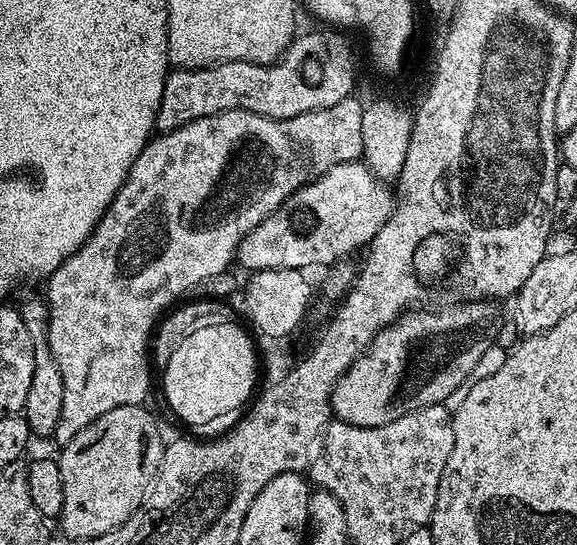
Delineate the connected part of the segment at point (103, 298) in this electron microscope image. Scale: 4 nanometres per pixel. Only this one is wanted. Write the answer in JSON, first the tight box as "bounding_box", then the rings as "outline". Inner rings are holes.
{"bounding_box":[43,98,363,445],"outline":[[[350,98],[339,102],[330,108],[315,110],[307,114],[299,114],[295,118],[272,120],[259,114],[251,114],[247,110],[227,110],[219,114],[211,114],[207,118],[199,118],[195,122],[187,122],[170,132],[154,135],[146,144],[145,149],[135,158],[119,194],[111,202],[111,206],[103,214],[103,218],[95,226],[95,230],[54,270],[47,281],[49,289],[43,293],[49,305],[49,325],[45,340],[49,344],[51,354],[59,366],[59,374],[63,374],[63,414],[59,414],[59,426],[55,433],[58,445],[71,442],[83,426],[91,426],[95,418],[107,414],[107,410],[115,410],[115,406],[144,405],[145,395],[149,392],[149,368],[151,369],[151,337],[166,310],[172,309],[186,294],[192,293],[203,278],[214,277],[220,272],[230,271],[234,263],[239,242],[259,222],[263,222],[272,212],[276,212],[292,192],[297,192],[312,180],[318,180],[333,166],[343,162],[361,160],[363,150],[363,104],[357,98]]]}

